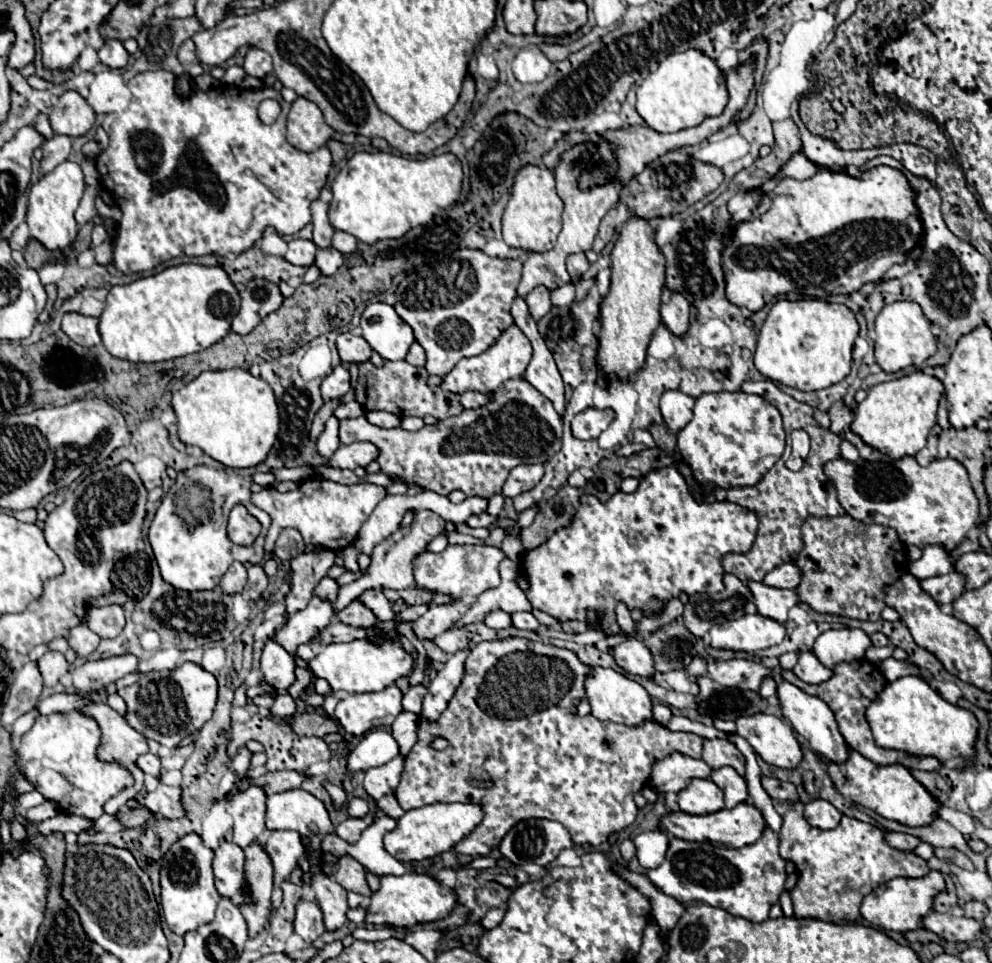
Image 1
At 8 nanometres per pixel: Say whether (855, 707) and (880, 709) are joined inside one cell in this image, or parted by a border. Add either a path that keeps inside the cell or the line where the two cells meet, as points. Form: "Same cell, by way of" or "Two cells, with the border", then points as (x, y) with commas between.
Two cells, with the border (887, 682), (885, 689), (866, 709), (866, 719), (870, 724), (876, 743), (884, 749), (906, 751), (906, 753), (920, 757), (935, 757), (940, 762)

